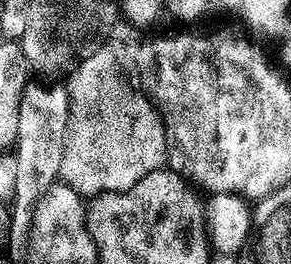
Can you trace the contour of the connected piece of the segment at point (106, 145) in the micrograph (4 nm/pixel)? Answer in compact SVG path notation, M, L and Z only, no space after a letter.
M97 49L67 76L68 118L64 124L64 151L60 154L59 178L81 197L100 195L104 191L125 191L142 181L146 173L165 166L164 125L160 116L152 102L129 82L126 75L124 80L123 74L125 72L116 62L116 55L111 49Z

